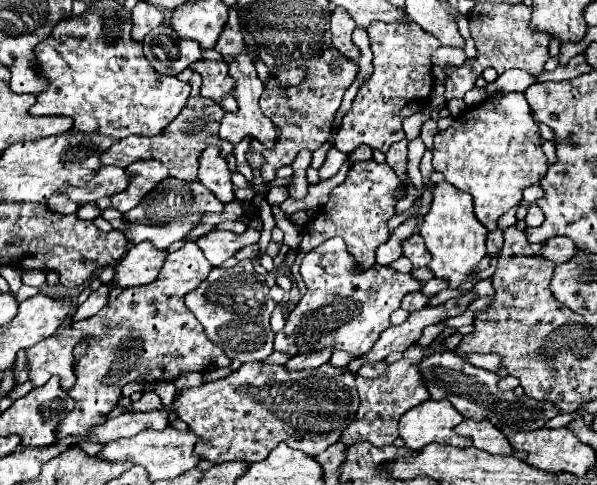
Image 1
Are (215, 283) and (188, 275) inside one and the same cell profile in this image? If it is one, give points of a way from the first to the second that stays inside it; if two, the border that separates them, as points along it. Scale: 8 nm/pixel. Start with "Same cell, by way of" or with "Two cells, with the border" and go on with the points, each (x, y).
Two cells, with the border (213, 267), (206, 280), (195, 290), (185, 295), (186, 306), (198, 319), (198, 322), (202, 324), (208, 337)

